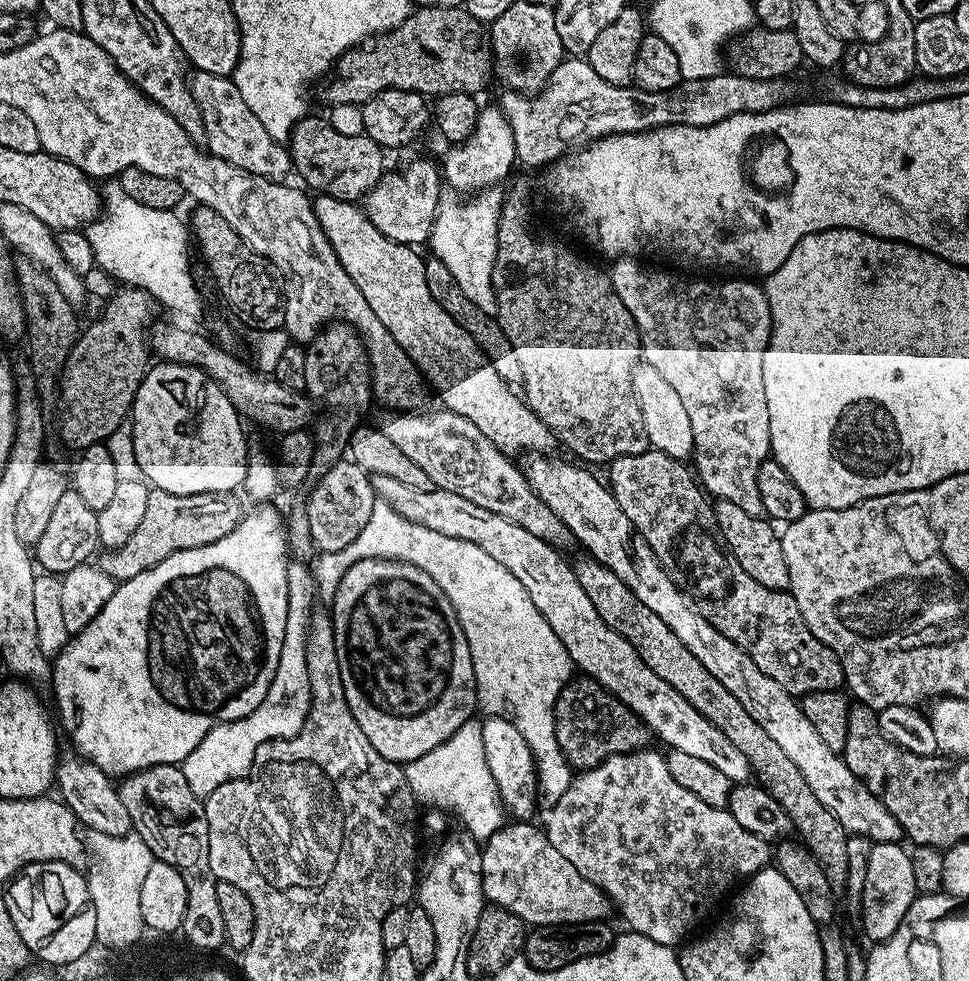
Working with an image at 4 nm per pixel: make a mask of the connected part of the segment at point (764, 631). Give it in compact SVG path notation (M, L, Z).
M649 450L618 458L607 465L606 472L606 483L612 489L618 506L622 506L622 514L626 514L636 530L644 535L658 562L669 569L671 575L683 585L695 607L710 622L710 626L714 626L714 630L738 645L754 662L754 666L762 670L762 674L774 678L778 686L782 686L796 698L803 698L810 692L834 692L845 683L839 657L818 638L814 638L794 602L791 591L767 588L754 582L754 578L750 578L750 574L746 574L742 566L738 566L731 551L726 550L725 545L718 539L713 505L685 461Z

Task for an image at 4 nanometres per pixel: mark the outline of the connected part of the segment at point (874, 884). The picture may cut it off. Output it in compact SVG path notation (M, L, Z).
M898 842L873 845L869 861L866 864L866 882L863 884L860 922L862 922L864 932L871 943L880 943L893 936L894 930L901 924L906 910L909 909L909 906L913 904L918 895L914 886L914 868L911 853L901 846L902 844Z

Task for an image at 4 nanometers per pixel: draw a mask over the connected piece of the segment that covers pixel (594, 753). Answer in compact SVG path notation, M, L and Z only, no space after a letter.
M577 675L568 681L553 706L556 740L570 767L593 768L615 753L647 747L652 735L645 724L614 694L588 676Z

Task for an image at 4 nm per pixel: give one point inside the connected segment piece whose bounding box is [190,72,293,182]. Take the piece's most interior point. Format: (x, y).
(233, 134)

